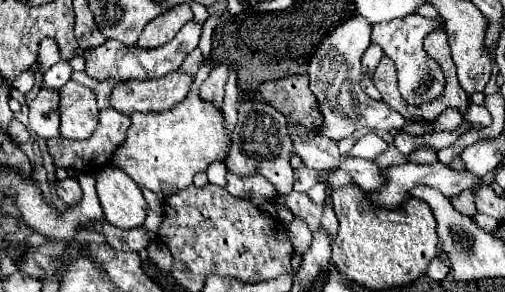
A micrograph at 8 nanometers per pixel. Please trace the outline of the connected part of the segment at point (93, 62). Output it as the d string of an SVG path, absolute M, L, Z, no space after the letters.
M190 19L180 31L178 35L156 49L142 49L142 47L128 47L128 45L120 45L120 41L112 41L108 39L104 45L100 45L100 49L88 49L84 59L86 59L86 73L98 81L104 79L120 79L120 81L128 81L128 79L154 79L154 77L164 77L170 71L176 71L182 61L186 59L186 55L190 51L194 51L200 43L200 35L202 35L202 27L204 23L198 23L194 19Z

